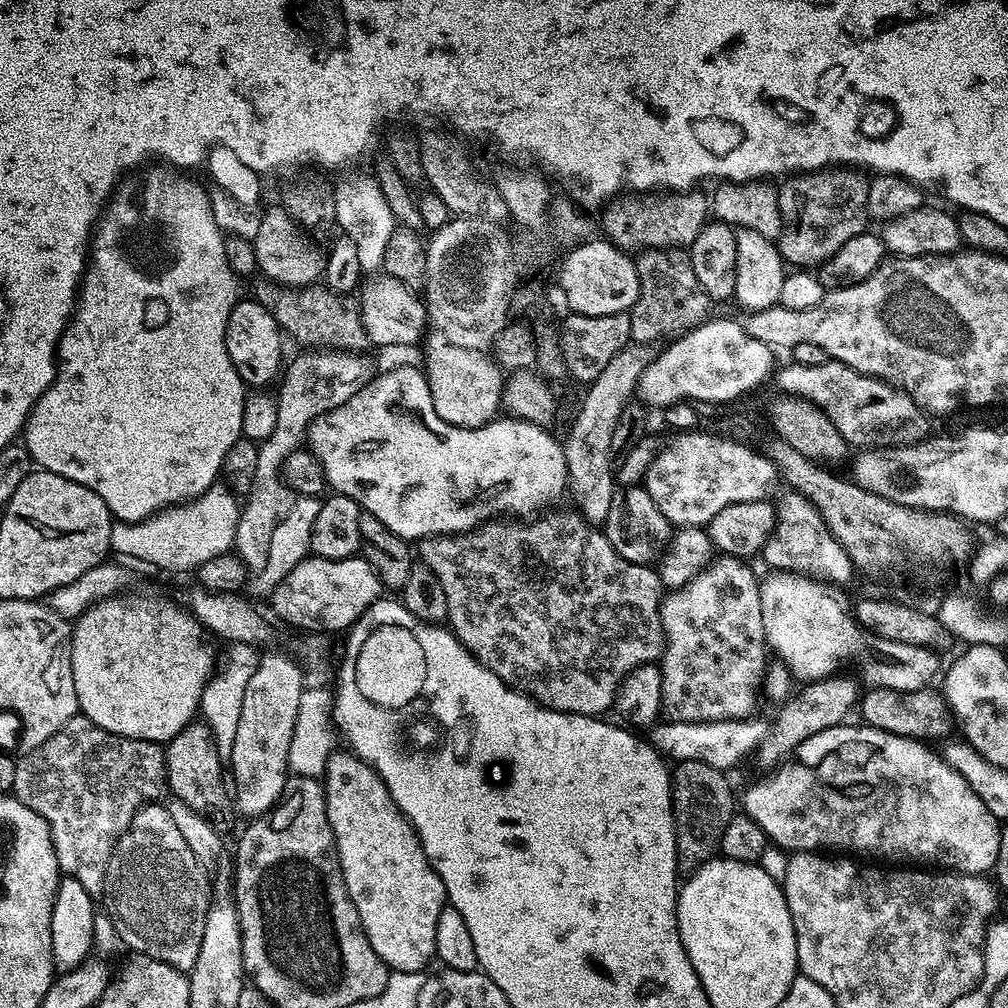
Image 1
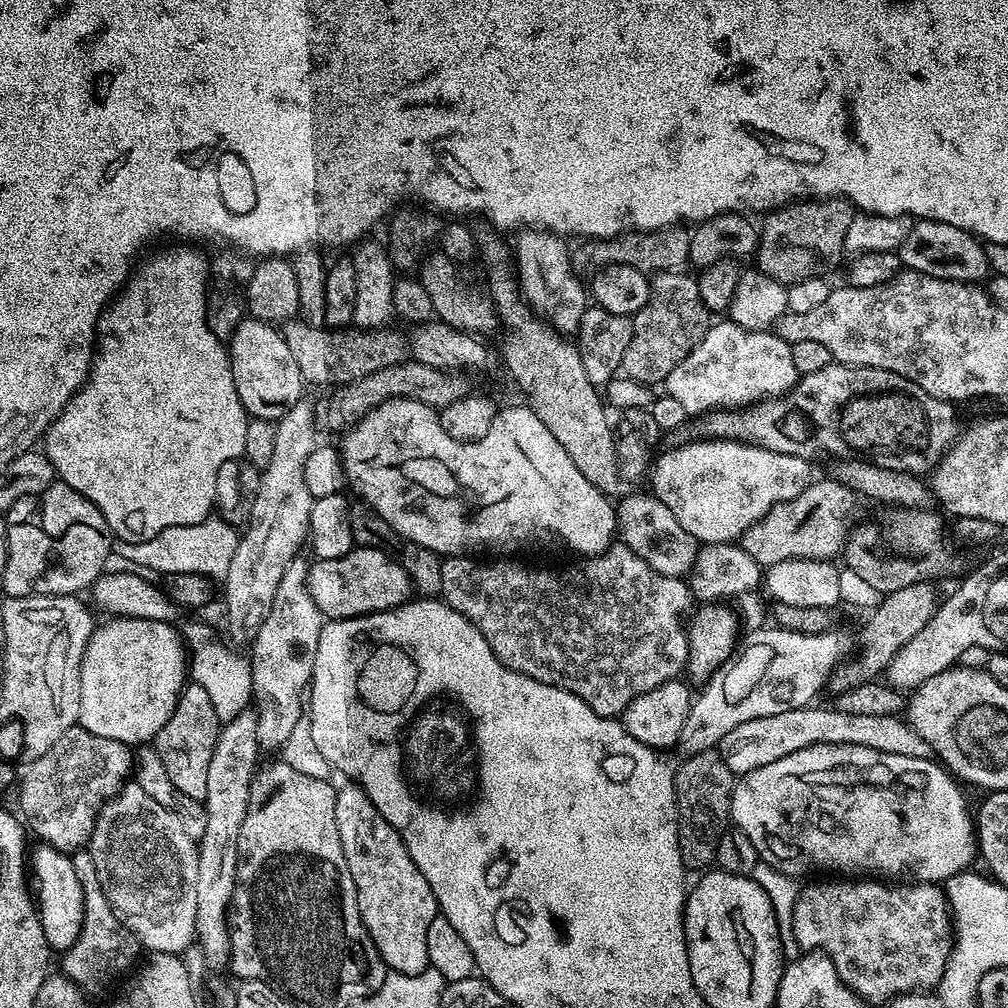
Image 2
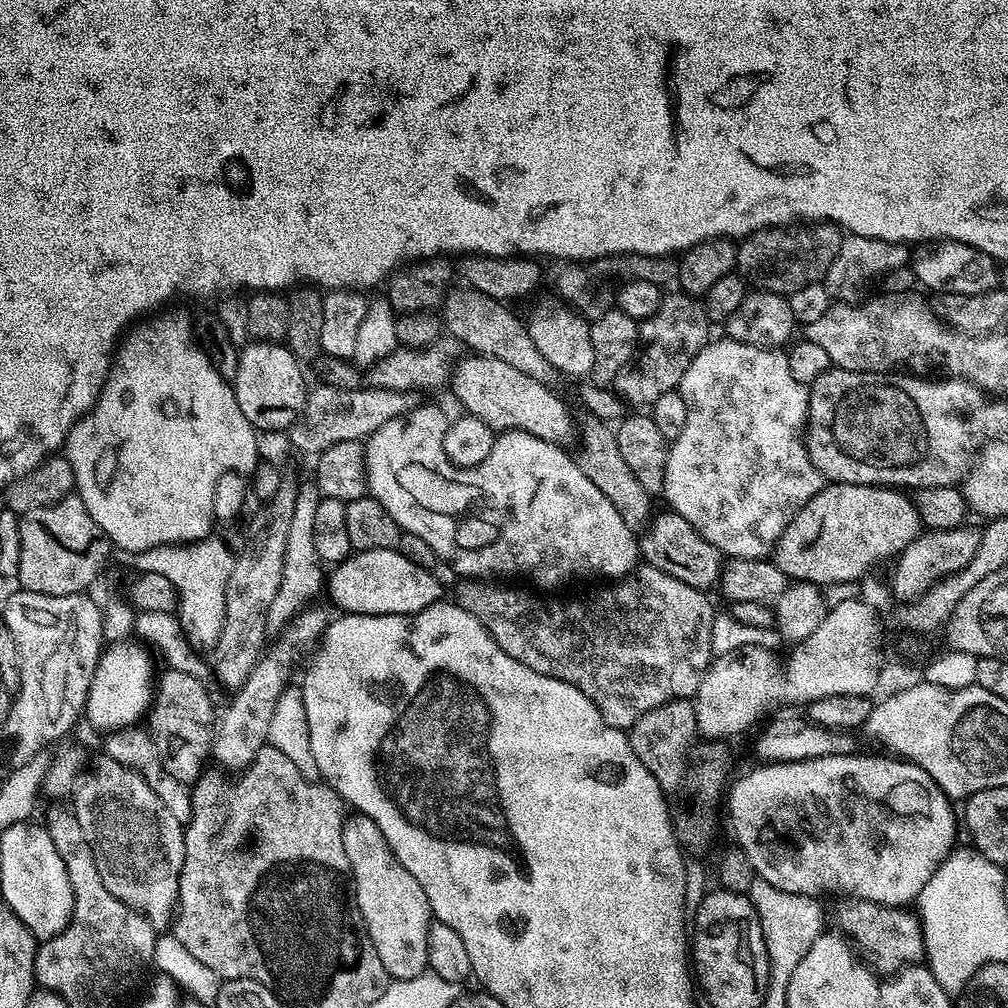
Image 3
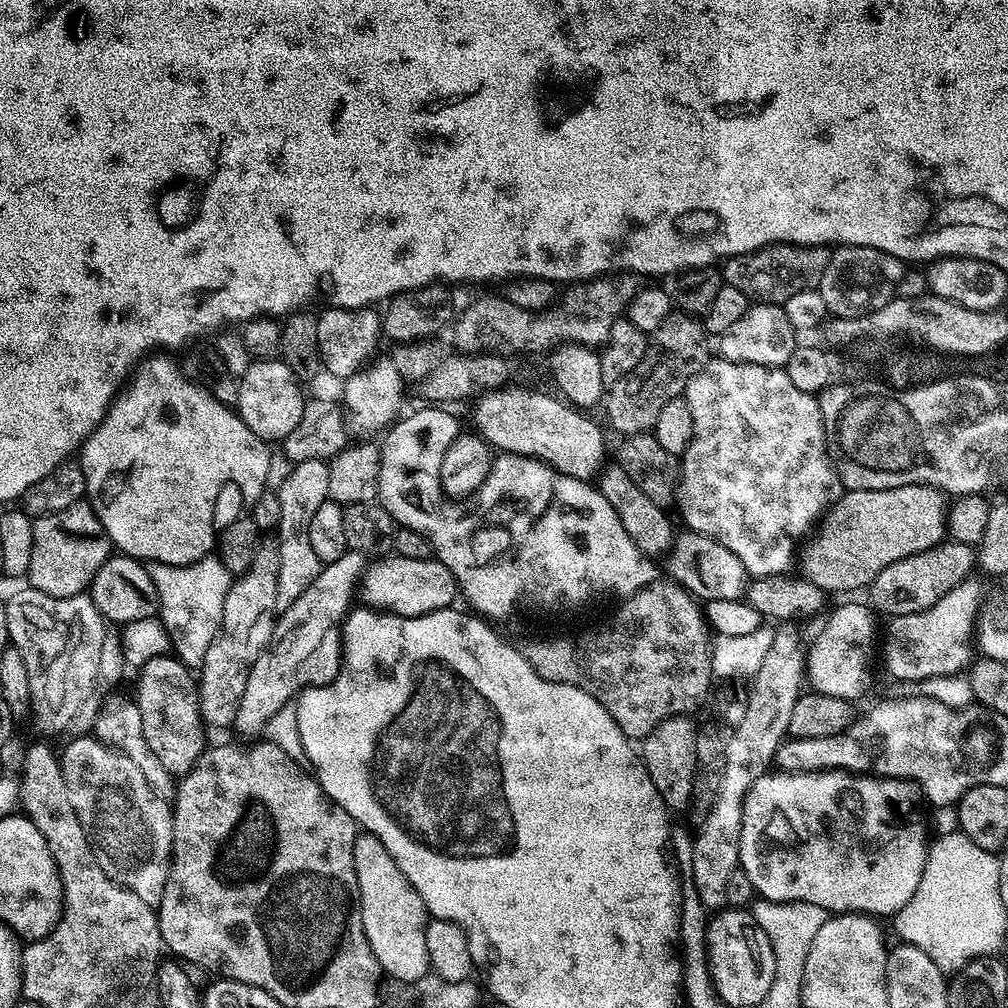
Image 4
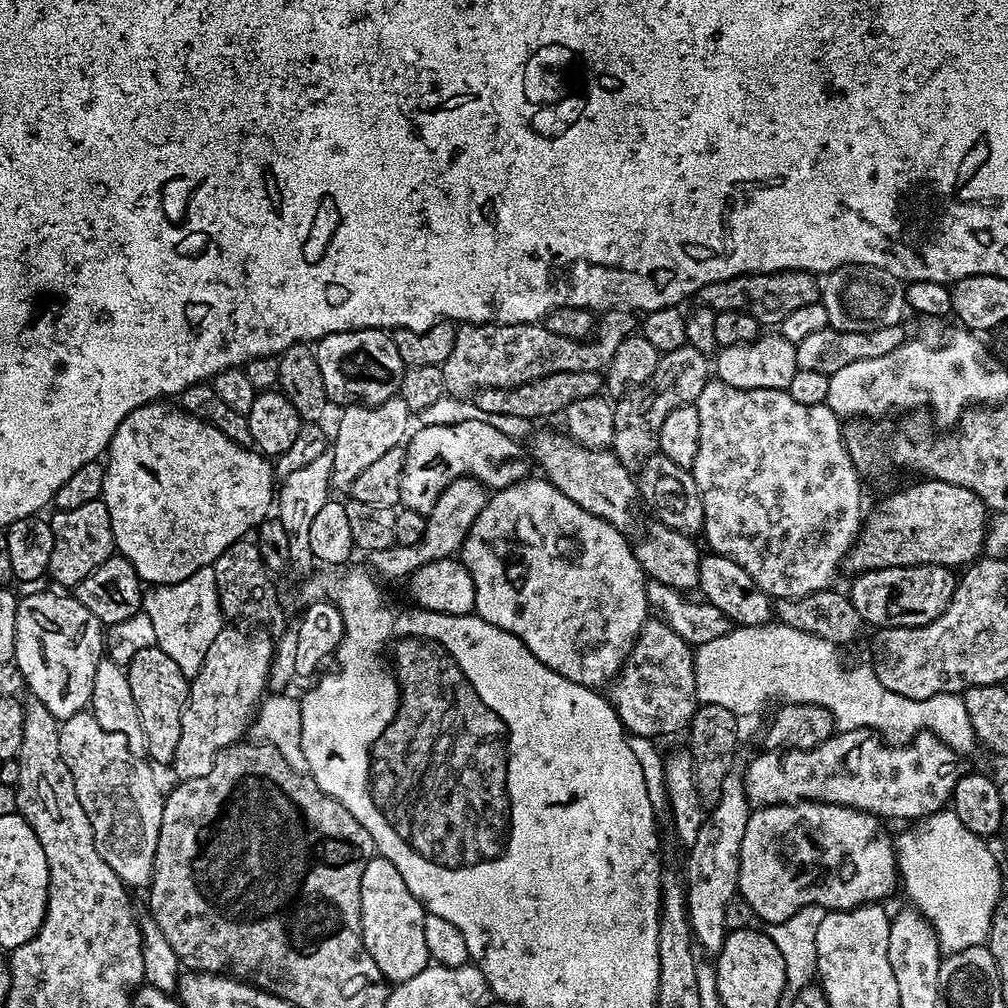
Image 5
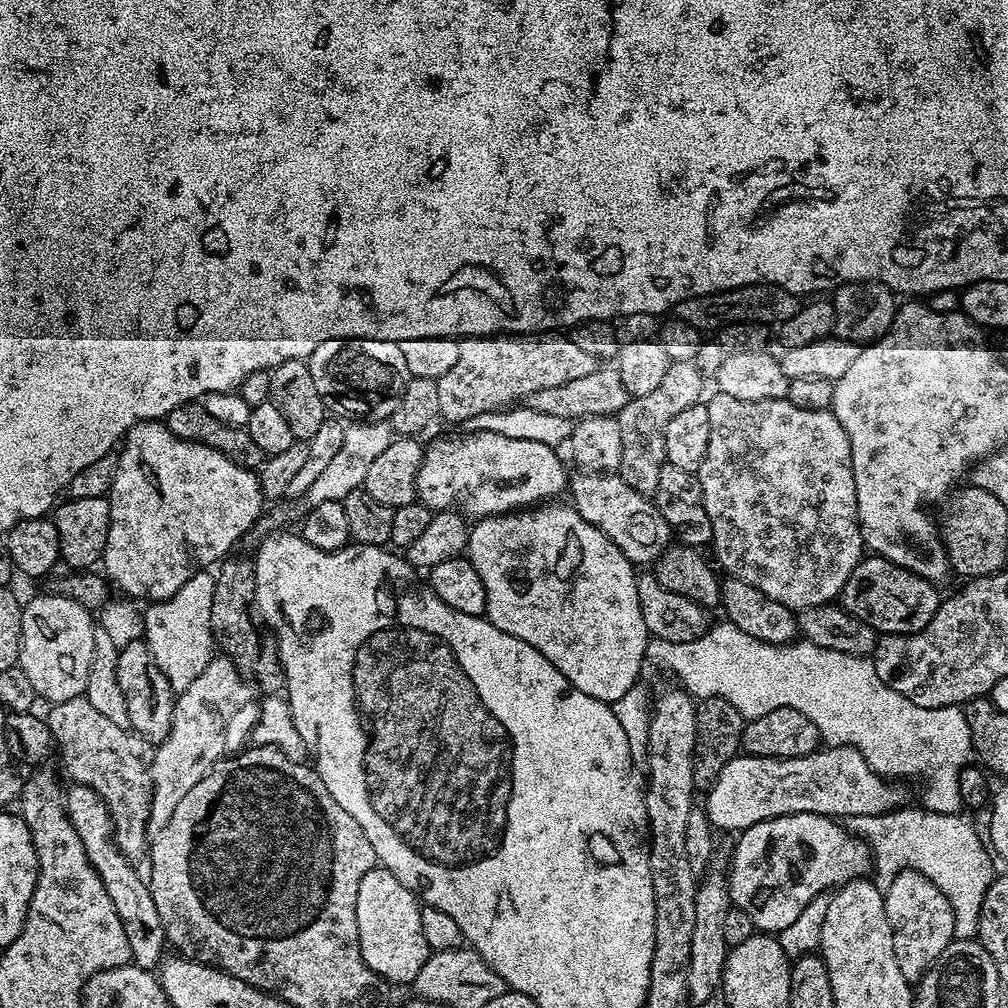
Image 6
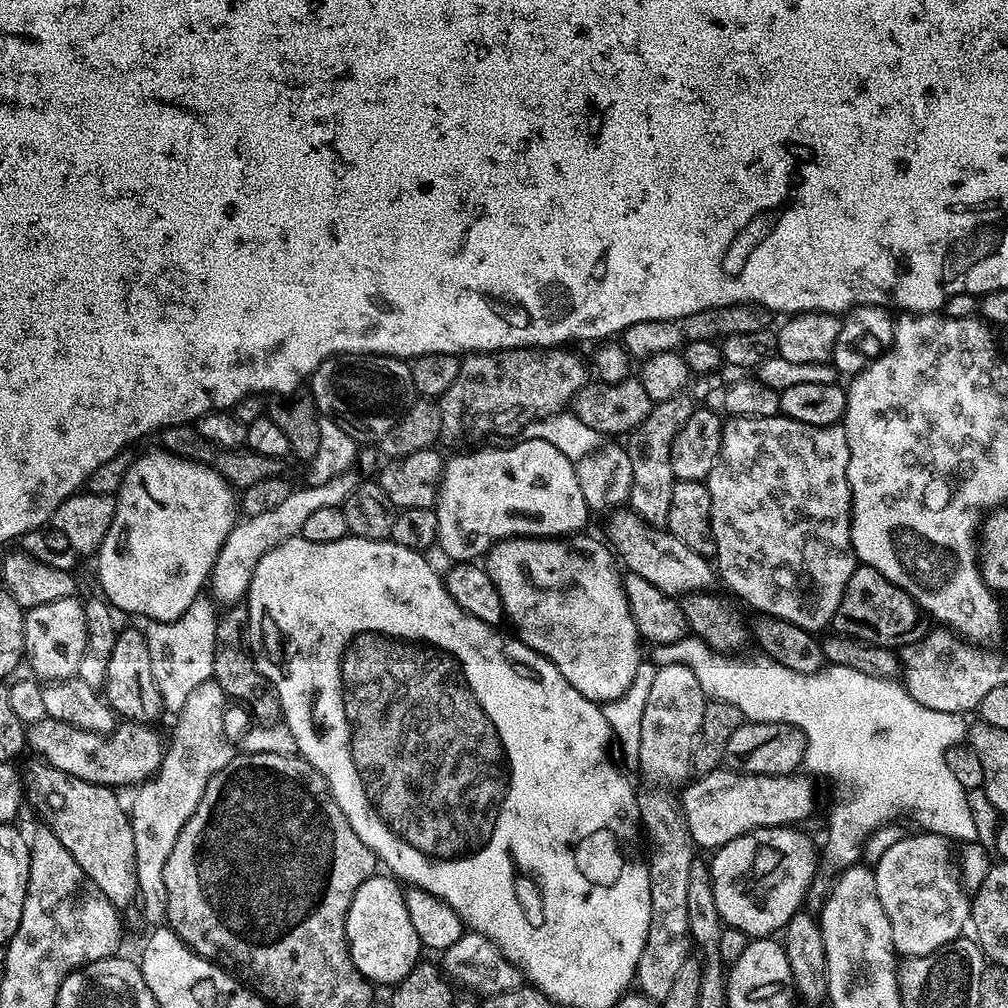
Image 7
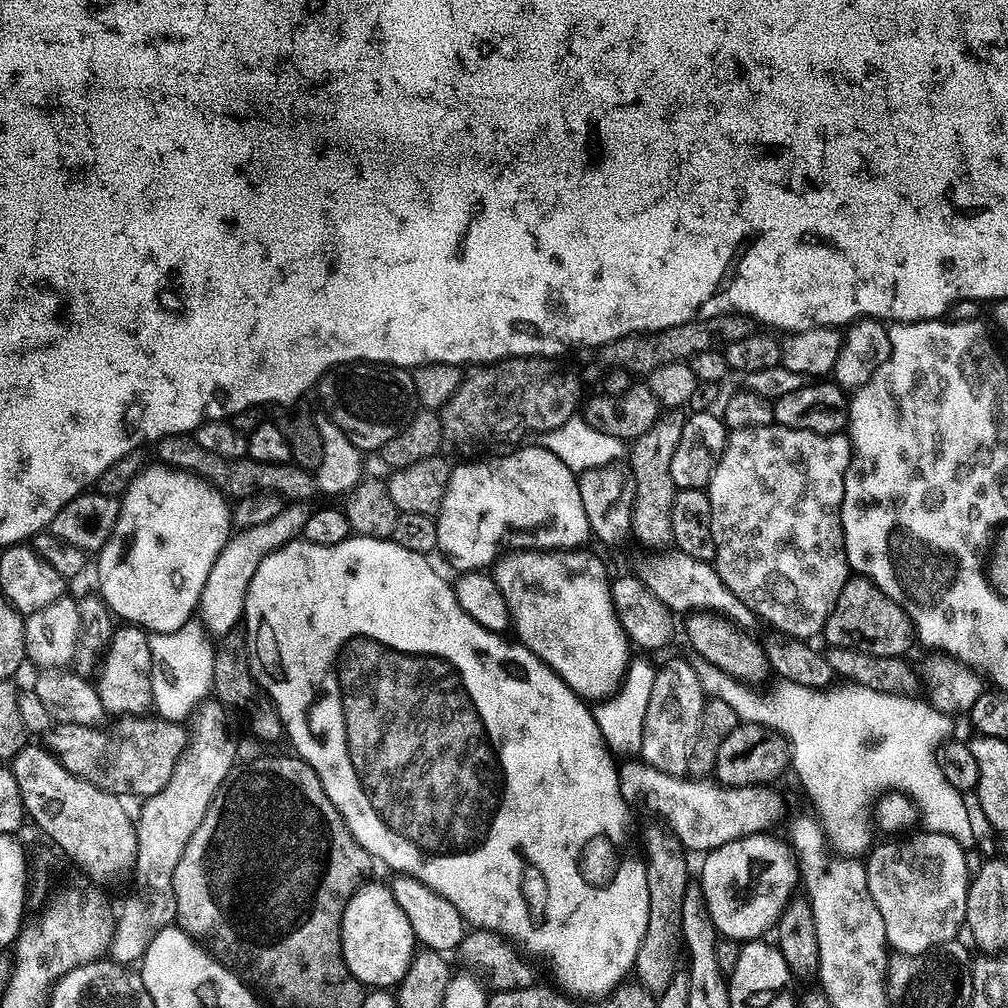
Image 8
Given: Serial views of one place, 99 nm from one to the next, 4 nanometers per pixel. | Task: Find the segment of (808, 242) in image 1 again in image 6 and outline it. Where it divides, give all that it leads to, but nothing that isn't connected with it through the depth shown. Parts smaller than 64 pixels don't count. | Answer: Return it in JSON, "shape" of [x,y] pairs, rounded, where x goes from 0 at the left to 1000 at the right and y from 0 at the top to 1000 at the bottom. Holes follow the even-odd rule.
{"shape":[[[745,282],[739,286],[729,286],[723,290],[716,290],[704,294],[686,294],[672,302],[669,307],[670,316],[688,323],[695,331],[709,330],[722,321],[731,319],[736,321],[757,321],[759,323],[773,323],[796,305],[795,295],[781,290],[775,286],[769,286],[766,282]]]}

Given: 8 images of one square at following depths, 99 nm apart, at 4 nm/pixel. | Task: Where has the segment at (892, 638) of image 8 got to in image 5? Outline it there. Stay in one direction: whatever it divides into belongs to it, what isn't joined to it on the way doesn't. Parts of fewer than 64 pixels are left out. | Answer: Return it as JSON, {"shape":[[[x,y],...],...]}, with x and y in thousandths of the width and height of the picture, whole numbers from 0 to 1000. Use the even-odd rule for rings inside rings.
{"shape":[[[904,560],[896,563],[872,563],[854,567],[843,586],[847,605],[858,620],[869,623],[910,623],[919,621],[938,605],[948,584],[949,568],[934,560]]]}

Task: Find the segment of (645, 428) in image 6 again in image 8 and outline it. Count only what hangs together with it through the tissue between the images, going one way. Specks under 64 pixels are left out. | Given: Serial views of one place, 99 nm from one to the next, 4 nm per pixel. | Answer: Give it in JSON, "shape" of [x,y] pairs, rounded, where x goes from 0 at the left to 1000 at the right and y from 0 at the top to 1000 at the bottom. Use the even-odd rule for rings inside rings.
{"shape":[[[671,407],[656,412],[649,423],[645,423],[645,427],[641,427],[641,431],[637,431],[633,436],[626,438],[625,447],[621,452],[622,463],[625,465],[631,479],[631,498],[627,507],[627,532],[630,535],[635,535],[643,544],[659,544],[655,546],[663,546],[668,543],[665,512],[669,506],[669,494],[673,485],[669,474],[665,474],[665,457],[669,454],[669,445],[673,443],[673,435],[677,435],[677,423],[680,414],[675,412],[676,410]]]}

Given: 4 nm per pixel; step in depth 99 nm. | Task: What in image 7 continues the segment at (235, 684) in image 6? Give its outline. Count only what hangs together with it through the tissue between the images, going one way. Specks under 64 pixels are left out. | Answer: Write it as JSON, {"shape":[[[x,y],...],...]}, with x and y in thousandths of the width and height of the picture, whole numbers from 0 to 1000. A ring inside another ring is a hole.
{"shape":[[[212,674],[200,677],[200,681],[195,683],[185,692],[185,700],[181,700],[181,704],[174,707],[173,714],[175,719],[171,722],[171,735],[166,735],[163,751],[159,753],[159,763],[155,765],[154,770],[150,774],[138,779],[134,783],[135,791],[131,794],[131,802],[129,798],[129,813],[131,822],[133,823],[133,843],[135,844],[135,862],[137,863],[137,897],[138,900],[143,900],[143,913],[147,919],[159,919],[164,916],[167,908],[167,892],[165,891],[165,875],[163,874],[163,864],[165,863],[165,851],[169,851],[169,843],[173,843],[173,835],[177,835],[177,827],[181,827],[181,819],[185,819],[185,815],[190,810],[194,809],[196,804],[196,796],[200,796],[200,788],[204,784],[204,780],[208,776],[208,772],[212,772],[212,768],[216,768],[216,764],[223,762],[230,755],[232,743],[226,735],[226,730],[222,727],[222,701],[228,698],[228,692],[220,685],[220,681]]]}

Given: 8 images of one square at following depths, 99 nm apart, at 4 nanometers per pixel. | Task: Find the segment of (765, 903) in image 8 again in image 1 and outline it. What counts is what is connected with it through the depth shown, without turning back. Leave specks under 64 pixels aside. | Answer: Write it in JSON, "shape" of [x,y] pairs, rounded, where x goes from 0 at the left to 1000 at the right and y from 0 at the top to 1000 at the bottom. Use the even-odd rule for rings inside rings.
{"shape":[[[838,716],[826,722],[815,724],[804,732],[800,732],[800,736],[796,736],[790,742],[788,752],[779,753],[773,761],[763,765],[766,767],[764,767],[759,774],[754,774],[751,778],[744,779],[738,786],[738,794],[736,790],[737,809],[743,810],[744,813],[756,822],[758,828],[762,830],[763,834],[765,834],[769,840],[783,847],[830,841],[830,843],[833,844],[830,846],[833,847],[854,845],[857,849],[874,849],[877,853],[900,855],[905,859],[921,859],[924,858],[921,857],[924,853],[934,853],[934,855],[937,856],[934,858],[936,858],[938,862],[947,863],[958,869],[976,869],[977,867],[983,866],[988,860],[994,817],[993,814],[988,813],[986,808],[982,808],[982,804],[978,804],[978,796],[974,796],[974,792],[970,792],[970,788],[966,788],[966,784],[962,784],[958,772],[954,772],[954,768],[950,768],[950,764],[946,764],[941,760],[939,756],[937,755],[936,749],[929,747],[928,750],[928,748],[917,739],[920,737],[914,736],[912,733],[876,726],[870,722],[860,721],[853,716],[848,716],[849,718],[845,717],[846,716]]]}

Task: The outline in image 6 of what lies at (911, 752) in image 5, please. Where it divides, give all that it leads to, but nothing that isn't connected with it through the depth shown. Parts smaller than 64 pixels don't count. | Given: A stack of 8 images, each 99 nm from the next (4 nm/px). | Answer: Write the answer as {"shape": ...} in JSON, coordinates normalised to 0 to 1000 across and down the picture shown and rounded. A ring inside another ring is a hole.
{"shape":[[[817,740],[799,750],[779,754],[731,748],[720,756],[720,760],[716,760],[716,768],[712,768],[705,782],[701,783],[700,805],[707,822],[714,824],[715,821],[716,824],[727,827],[733,827],[757,813],[782,810],[786,806],[803,806],[826,812],[873,810],[877,806],[889,805],[898,797],[896,788],[885,778],[888,777],[869,769],[869,765],[857,755],[849,742]]]}

